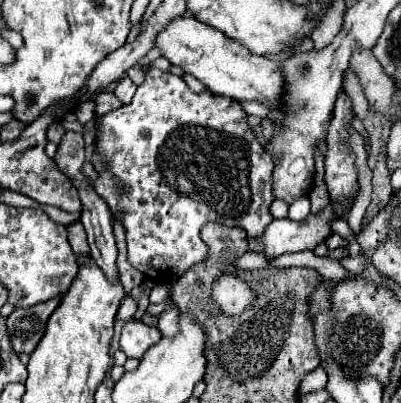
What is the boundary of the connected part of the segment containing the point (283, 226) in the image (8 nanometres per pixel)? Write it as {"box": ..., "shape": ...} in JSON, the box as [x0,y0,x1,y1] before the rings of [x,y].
{"box":[261,207,333,257],"shape":[[[327,207],[321,215],[309,215],[303,221],[273,219],[261,235],[263,253],[267,257],[281,257],[293,251],[315,249],[321,241],[327,239],[329,227],[327,221],[333,221],[331,207]]]}

